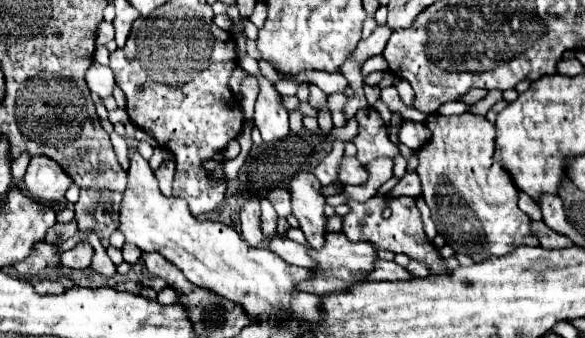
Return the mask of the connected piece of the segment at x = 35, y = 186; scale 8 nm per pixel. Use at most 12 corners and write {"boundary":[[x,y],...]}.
{"boundary":[[33,157],[25,183],[33,197],[59,201],[73,179],[51,157]]}

